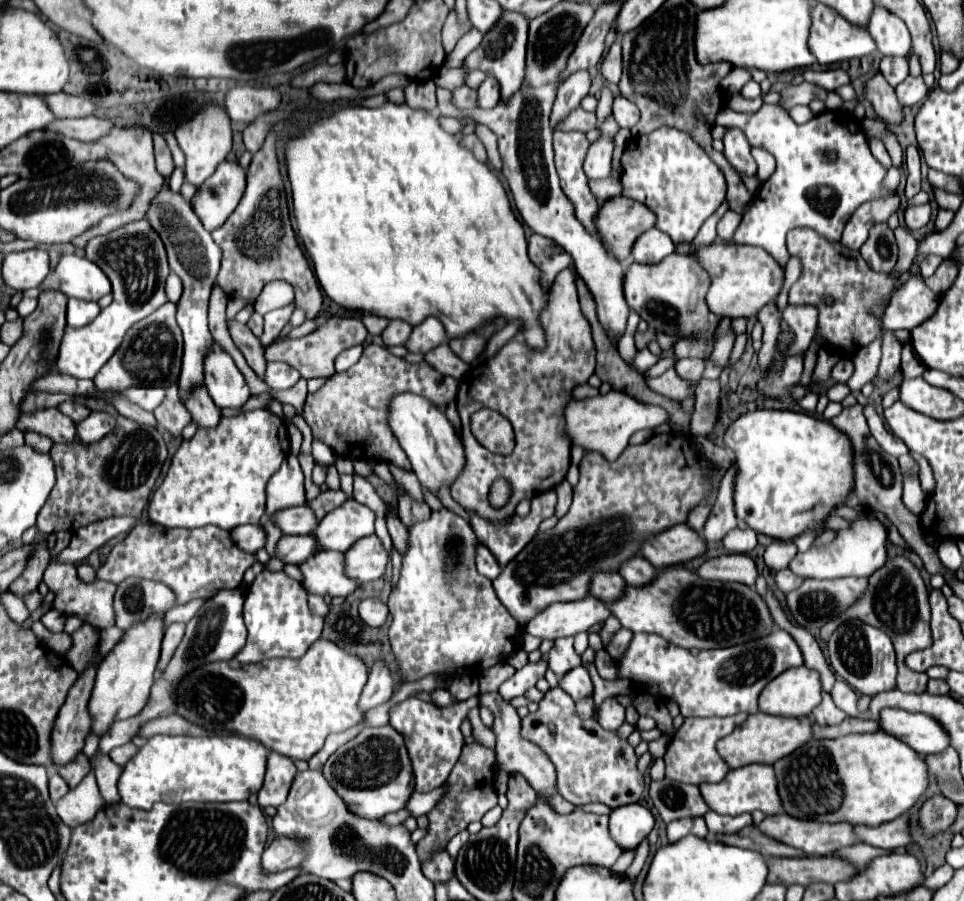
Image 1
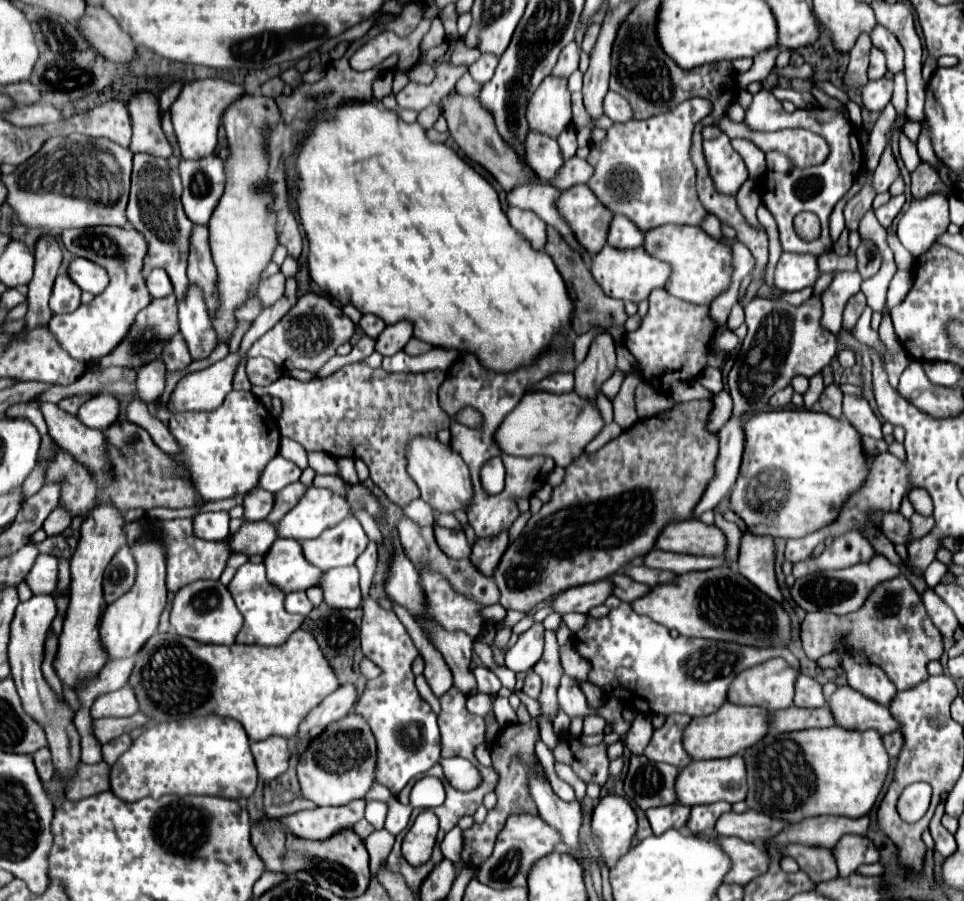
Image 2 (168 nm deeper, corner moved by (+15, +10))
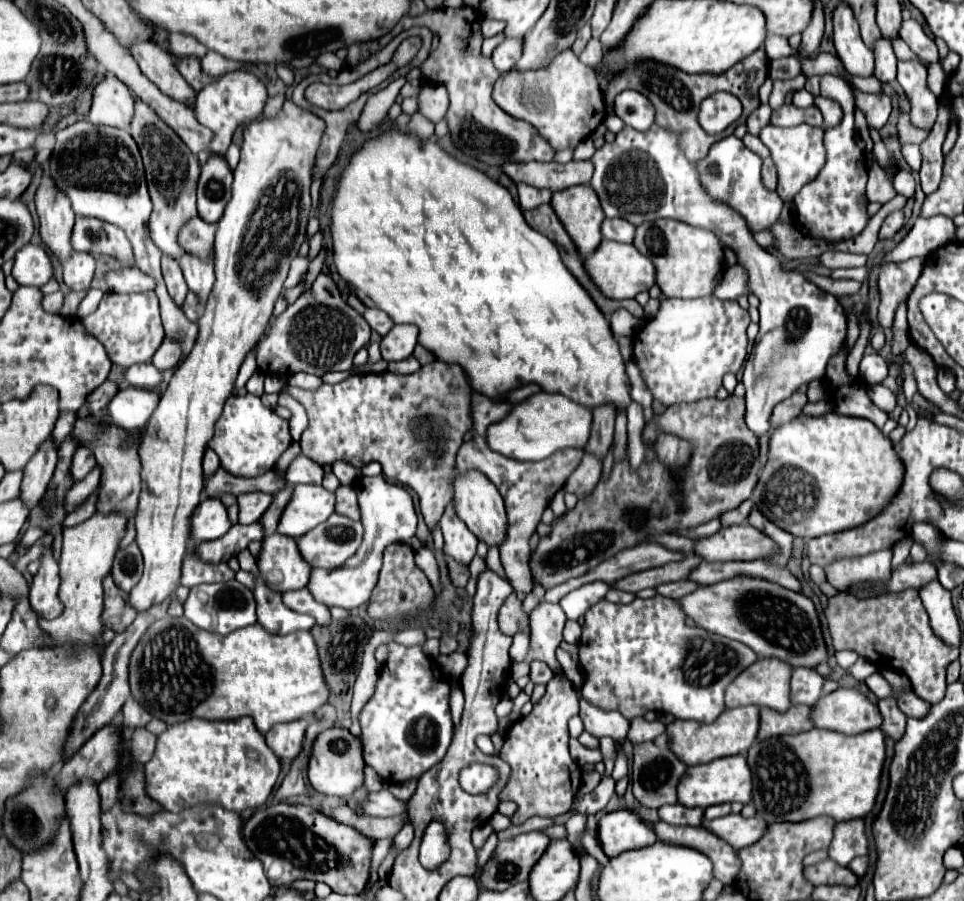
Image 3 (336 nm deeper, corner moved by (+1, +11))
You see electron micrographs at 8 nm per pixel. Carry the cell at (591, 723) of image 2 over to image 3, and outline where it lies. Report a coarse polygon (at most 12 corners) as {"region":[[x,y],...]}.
{"region":[[610,737],[600,739],[600,751],[606,759],[616,759],[616,745]]}

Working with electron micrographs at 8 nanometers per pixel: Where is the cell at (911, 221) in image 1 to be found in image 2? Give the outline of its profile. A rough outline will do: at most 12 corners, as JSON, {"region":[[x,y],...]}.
{"region":[[894,196],[876,210],[878,222],[884,228],[902,210],[906,196]]}

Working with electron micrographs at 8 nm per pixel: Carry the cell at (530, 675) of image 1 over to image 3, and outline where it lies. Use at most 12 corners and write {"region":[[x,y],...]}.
{"region":[[540,601],[530,613],[526,661],[546,661],[564,671],[554,655],[566,615],[558,603]]}

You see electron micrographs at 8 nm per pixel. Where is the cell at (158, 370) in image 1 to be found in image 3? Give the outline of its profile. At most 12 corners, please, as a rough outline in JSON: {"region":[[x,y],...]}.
{"region":[[188,293],[182,307],[190,321],[198,321],[198,297]]}

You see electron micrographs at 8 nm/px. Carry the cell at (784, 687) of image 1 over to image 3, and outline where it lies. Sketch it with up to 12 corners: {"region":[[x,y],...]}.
{"region":[[758,659],[726,689],[726,709],[790,707],[792,667]]}

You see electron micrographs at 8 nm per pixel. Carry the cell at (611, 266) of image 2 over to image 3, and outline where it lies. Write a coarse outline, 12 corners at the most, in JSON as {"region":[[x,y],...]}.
{"region":[[602,239],[584,269],[608,299],[654,285],[634,245]]}

